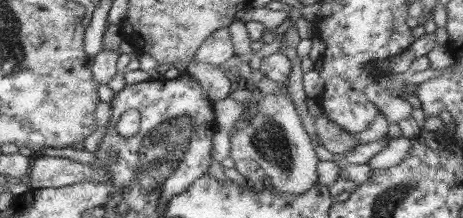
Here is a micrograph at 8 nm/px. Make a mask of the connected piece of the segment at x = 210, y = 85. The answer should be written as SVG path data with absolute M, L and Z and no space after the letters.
M192 60L188 62L187 67L188 74L194 77L197 83L205 89L212 102L225 99L235 87L225 76L224 71L221 71L217 66Z

